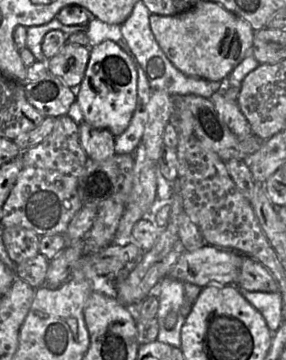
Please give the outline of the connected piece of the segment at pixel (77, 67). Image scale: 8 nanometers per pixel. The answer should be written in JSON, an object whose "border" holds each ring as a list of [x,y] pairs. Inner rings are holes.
{"border":[[[66,42],[56,55],[46,61],[48,72],[69,88],[77,89],[84,78],[89,55],[88,46]]]}

